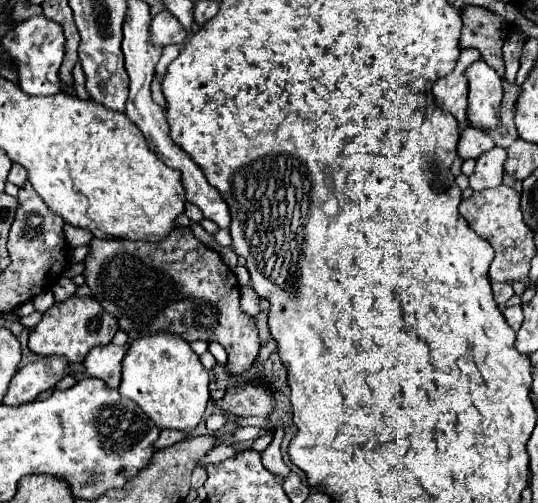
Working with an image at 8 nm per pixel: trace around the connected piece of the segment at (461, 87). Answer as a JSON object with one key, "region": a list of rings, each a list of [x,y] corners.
{"region":[[[462,49],[456,67],[444,79],[438,79],[432,87],[436,103],[444,111],[450,111],[462,125],[466,125],[466,107],[468,107],[468,81],[464,79],[464,71],[472,63],[476,63],[476,59],[482,59],[480,51]]]}

